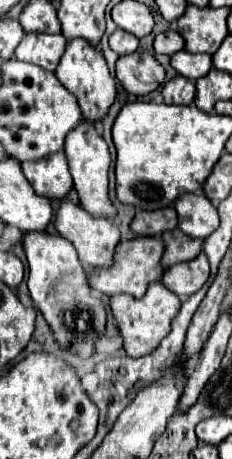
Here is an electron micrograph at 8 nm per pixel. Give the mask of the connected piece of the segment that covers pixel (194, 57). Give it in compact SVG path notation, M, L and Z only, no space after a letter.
M181 49L171 57L171 67L175 71L179 71L183 77L195 81L209 73L211 57L207 53L189 53L189 51Z

